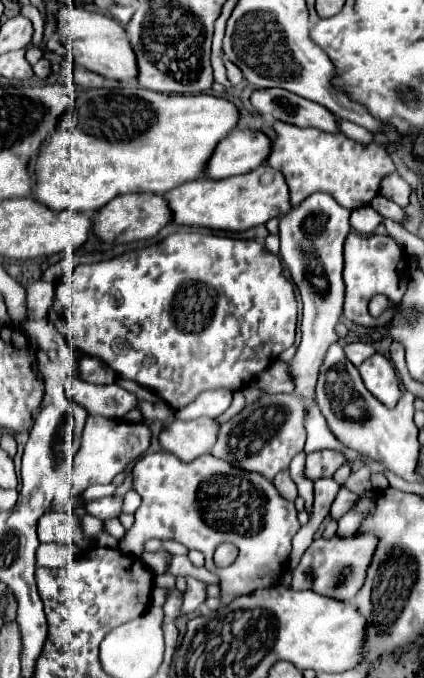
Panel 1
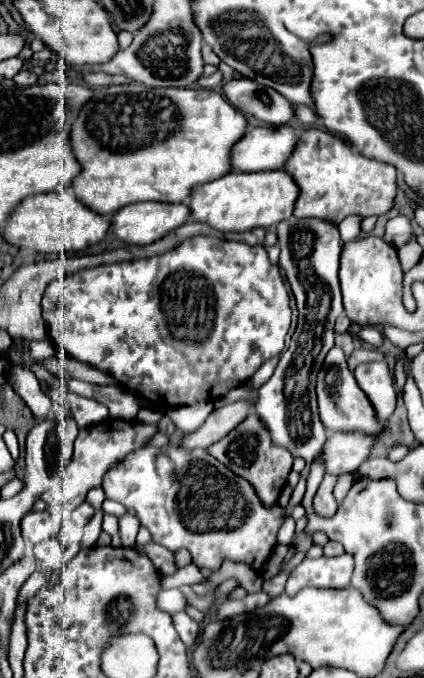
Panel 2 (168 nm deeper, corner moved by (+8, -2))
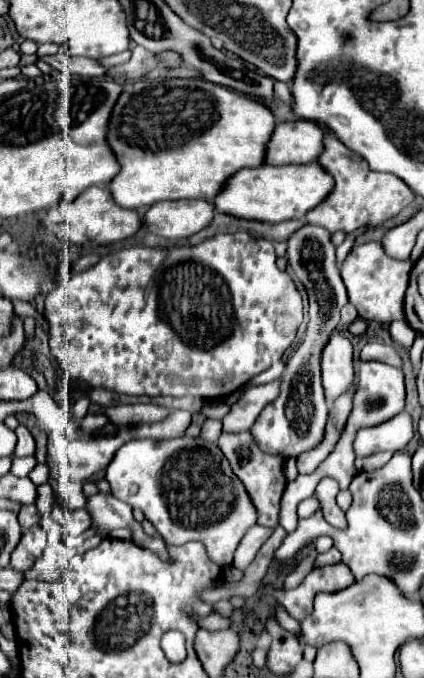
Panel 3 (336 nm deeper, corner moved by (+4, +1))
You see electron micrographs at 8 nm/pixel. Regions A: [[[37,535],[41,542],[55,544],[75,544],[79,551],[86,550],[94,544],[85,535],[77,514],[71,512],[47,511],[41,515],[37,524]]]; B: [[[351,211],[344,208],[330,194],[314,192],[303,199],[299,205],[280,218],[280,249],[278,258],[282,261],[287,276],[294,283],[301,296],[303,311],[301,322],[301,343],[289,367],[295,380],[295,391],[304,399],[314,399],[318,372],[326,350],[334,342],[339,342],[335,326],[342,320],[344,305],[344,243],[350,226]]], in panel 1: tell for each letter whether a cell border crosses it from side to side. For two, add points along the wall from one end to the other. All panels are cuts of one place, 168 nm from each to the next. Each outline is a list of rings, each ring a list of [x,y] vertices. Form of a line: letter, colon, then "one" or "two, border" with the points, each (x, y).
A: one
B: one

